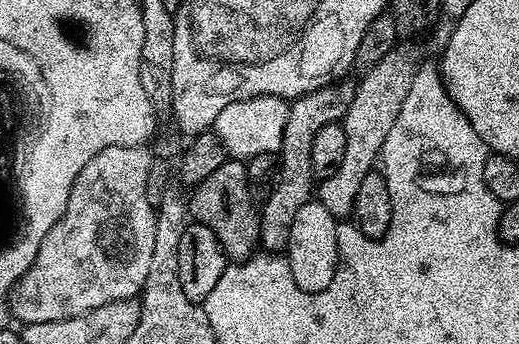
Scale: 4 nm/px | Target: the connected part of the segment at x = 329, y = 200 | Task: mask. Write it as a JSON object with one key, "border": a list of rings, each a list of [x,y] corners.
{"border":[[[400,41],[378,61],[369,71],[363,72],[356,83],[356,96],[350,101],[350,109],[346,109],[342,120],[346,133],[346,154],[338,173],[334,177],[319,180],[318,198],[330,213],[337,217],[351,216],[354,197],[362,185],[362,177],[377,166],[380,151],[384,147],[386,136],[390,133],[394,121],[398,118],[398,109],[402,109],[402,101],[406,101],[406,93],[410,93],[410,85],[414,81],[420,63],[420,51],[411,47],[411,42]]]}

